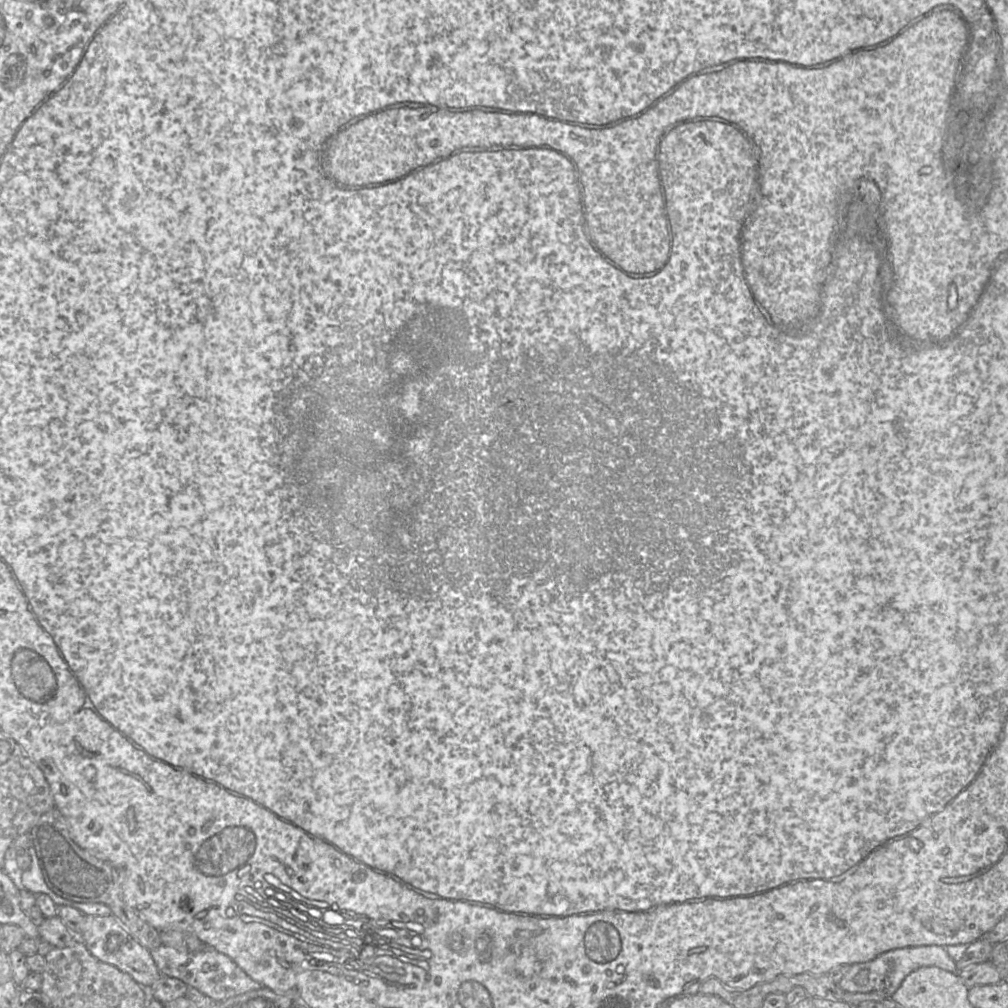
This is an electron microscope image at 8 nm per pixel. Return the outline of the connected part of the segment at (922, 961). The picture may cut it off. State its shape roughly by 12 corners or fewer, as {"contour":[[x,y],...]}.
{"contour":[[943,946],[906,947],[852,964],[846,992],[890,998],[926,966],[959,972]]}

